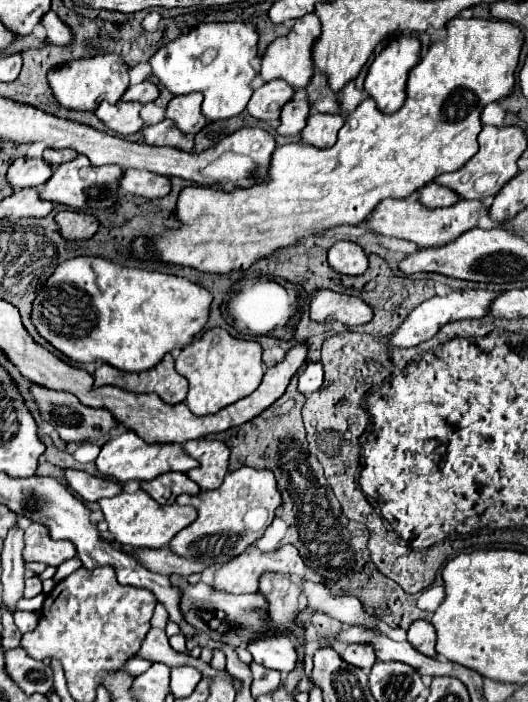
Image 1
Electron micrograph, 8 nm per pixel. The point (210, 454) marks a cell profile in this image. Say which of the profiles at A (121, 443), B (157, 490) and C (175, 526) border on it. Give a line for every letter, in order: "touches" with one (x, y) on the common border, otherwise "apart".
A: touches (192, 458)
B: touches (193, 481)
C: apart

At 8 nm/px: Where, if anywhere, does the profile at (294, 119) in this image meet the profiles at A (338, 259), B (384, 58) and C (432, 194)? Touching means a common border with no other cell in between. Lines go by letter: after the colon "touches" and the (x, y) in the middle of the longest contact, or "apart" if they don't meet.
A: apart
B: apart
C: apart

